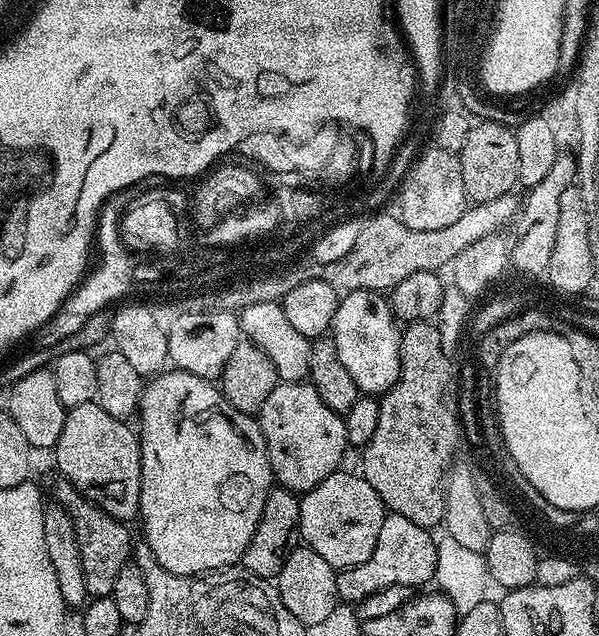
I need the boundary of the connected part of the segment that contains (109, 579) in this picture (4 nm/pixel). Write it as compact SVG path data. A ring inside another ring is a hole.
M57 479L55 503L60 504L70 514L74 522L74 530L78 538L78 550L82 550L82 570L86 578L89 597L111 596L114 582L121 572L122 566L130 562L134 552L134 539L128 533L129 525L123 520L116 520L106 510L102 510L84 497L71 482Z

